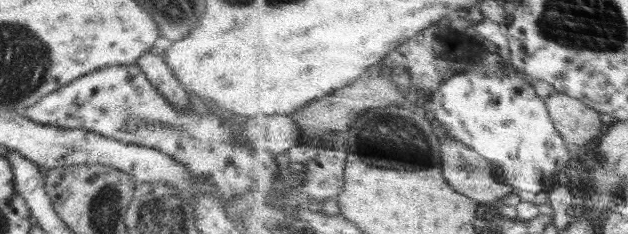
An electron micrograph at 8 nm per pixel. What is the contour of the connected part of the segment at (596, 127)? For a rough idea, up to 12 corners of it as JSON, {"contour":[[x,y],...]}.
{"contour":[[567,93],[547,98],[560,133],[576,145],[601,136],[601,111]]}

